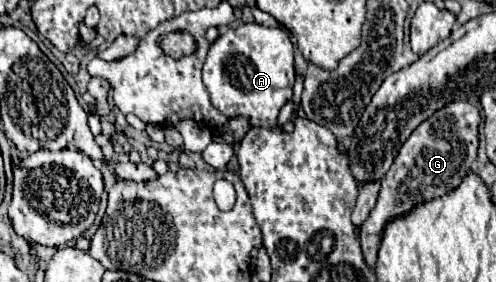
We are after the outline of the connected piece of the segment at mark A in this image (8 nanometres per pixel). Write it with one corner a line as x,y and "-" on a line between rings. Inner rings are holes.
241,24
219,36
203,64
203,84
209,90
211,104
229,118
247,116
251,126
273,128
281,106
291,98
295,84
293,44
283,28
265,28
261,24

